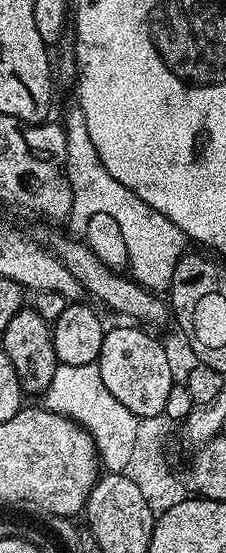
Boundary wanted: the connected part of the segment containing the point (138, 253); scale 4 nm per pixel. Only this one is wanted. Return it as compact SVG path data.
M72 107L63 122L66 135L66 155L64 174L72 189L71 211L66 219L67 234L71 238L85 238L88 222L97 214L107 214L120 225L120 233L124 236L124 246L128 249L128 274L134 282L155 293L169 292L172 273L176 265L187 254L188 240L183 231L164 213L156 213L152 205L144 205L132 189L120 185L100 161L96 147L88 134L84 113Z

